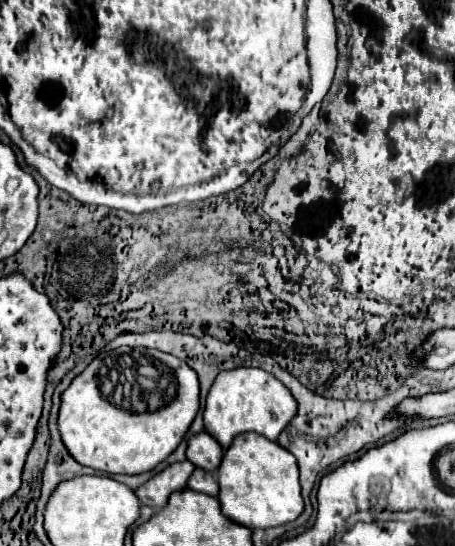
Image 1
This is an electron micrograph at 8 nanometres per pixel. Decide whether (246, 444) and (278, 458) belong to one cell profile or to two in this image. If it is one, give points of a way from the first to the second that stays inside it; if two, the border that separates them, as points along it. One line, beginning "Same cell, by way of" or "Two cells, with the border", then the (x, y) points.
Same cell, by way of (262, 455)

